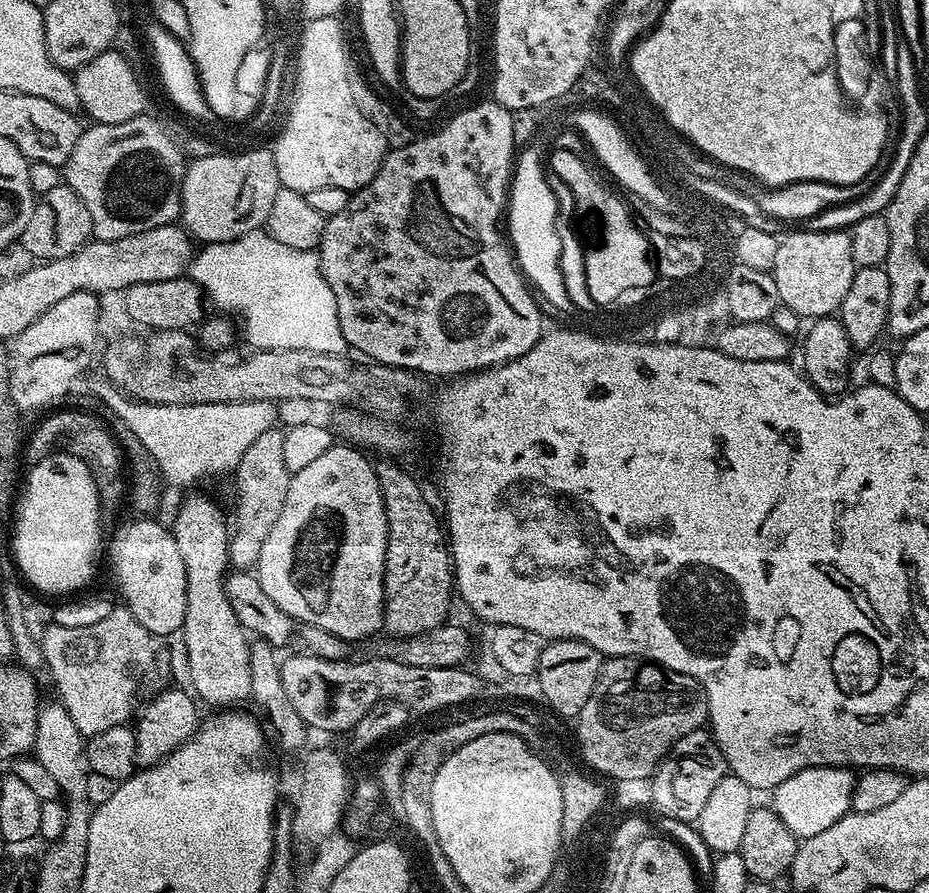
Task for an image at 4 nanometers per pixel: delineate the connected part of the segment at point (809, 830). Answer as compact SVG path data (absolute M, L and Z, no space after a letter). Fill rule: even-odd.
M806 767L796 771L772 790L770 806L794 833L798 840L805 840L828 830L834 822L851 811L855 771L842 767Z

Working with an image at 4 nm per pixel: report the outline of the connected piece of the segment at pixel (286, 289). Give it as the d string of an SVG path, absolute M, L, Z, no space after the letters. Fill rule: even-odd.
M257 230L239 236L233 240L226 242L218 242L217 244L205 244L193 255L190 265L190 278L195 284L200 285L204 289L207 299L217 304L219 311L224 314L228 312L244 312L244 332L242 328L242 336L249 340L253 349L257 348L285 348L286 350L314 350L322 354L330 354L331 356L339 356L345 351L346 345L342 338L342 326L338 326L338 302L334 302L334 290L330 290L330 282L326 282L326 278L320 269L319 251L307 252L306 250L294 250L290 246L286 246L282 242L278 242L278 238L274 238L266 230Z

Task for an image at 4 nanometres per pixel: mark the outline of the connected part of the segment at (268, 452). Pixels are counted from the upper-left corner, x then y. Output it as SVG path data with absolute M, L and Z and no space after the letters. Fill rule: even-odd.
M279 427L266 430L254 441L242 462L234 470L236 476L236 513L230 516L230 535L228 537L228 562L235 571L247 572L255 569L258 554L262 554L262 542L266 542L278 514L282 514L282 505L286 503L286 490L290 474L286 470L286 461L282 459L283 431Z

